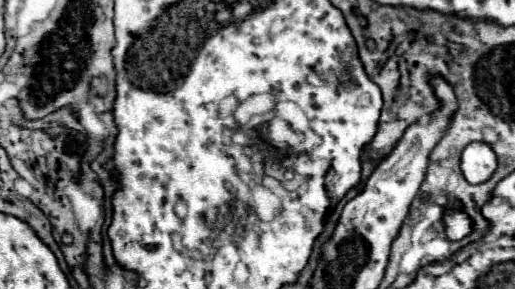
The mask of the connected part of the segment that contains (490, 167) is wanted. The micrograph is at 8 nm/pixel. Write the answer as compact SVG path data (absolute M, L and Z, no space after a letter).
M470 143L462 151L460 169L468 183L484 183L496 169L496 153L486 143Z

